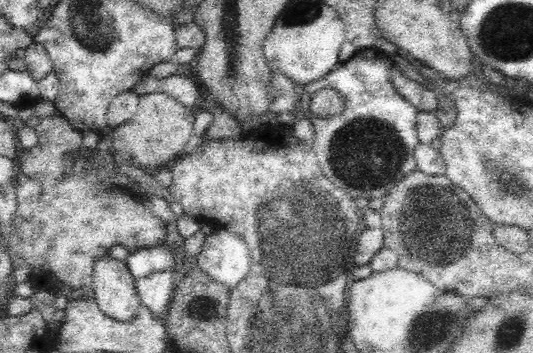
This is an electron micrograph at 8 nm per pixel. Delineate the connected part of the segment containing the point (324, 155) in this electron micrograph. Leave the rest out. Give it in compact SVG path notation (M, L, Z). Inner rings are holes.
M374 46L358 49L352 58L340 62L339 68L334 68L327 76L307 83L302 95L299 96L299 109L306 112L314 126L312 147L323 174L337 188L354 199L367 198L369 201L383 201L385 195L397 182L416 169L414 150L420 143L416 129L418 110L396 91L390 77L391 67L391 56ZM322 88L335 88L344 96L346 104L340 114L329 115L327 118L319 118L311 114L310 100L313 94Z

